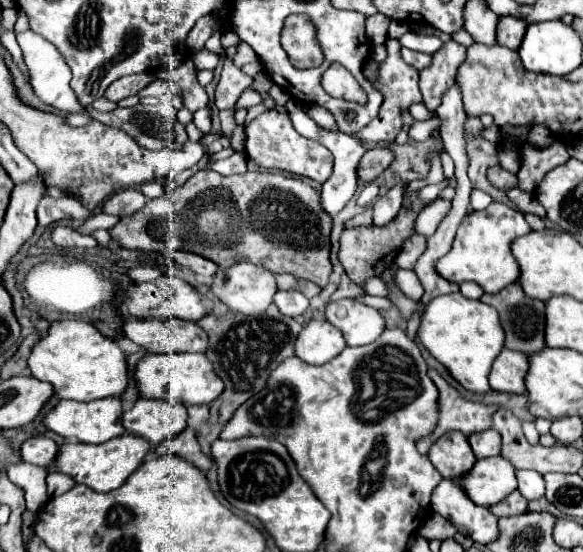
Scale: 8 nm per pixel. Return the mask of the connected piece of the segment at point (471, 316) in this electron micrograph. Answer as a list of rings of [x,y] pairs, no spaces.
[[[461,293],[441,295],[427,305],[417,337],[429,349],[429,353],[437,361],[441,361],[467,391],[473,393],[489,391],[487,377],[491,365],[505,345],[505,331],[501,327],[497,311],[491,305],[467,299]]]

